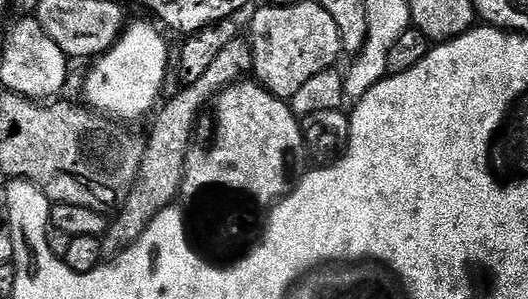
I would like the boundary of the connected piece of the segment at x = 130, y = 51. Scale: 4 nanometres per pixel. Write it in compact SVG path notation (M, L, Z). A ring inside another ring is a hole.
M138 20L135 24L134 21L127 23L118 41L93 61L94 69L86 76L85 103L95 112L118 122L130 122L126 120L142 120L159 107L163 99L162 87L166 84L166 71L172 68L172 52L170 56L170 48L162 37L163 29L157 23L154 24L149 24L146 20Z

